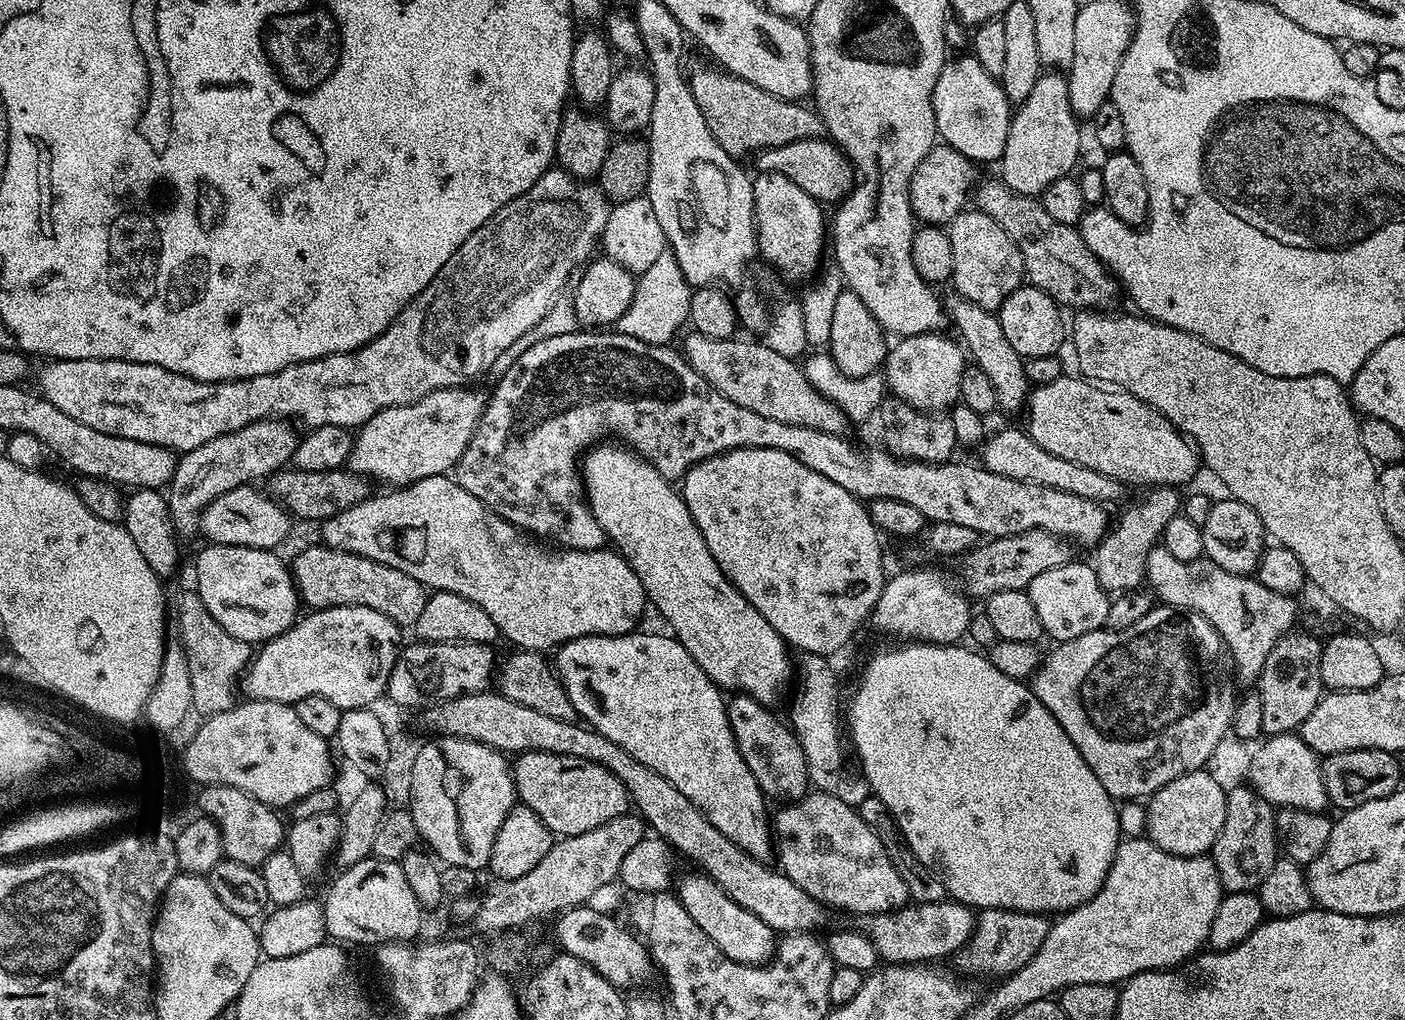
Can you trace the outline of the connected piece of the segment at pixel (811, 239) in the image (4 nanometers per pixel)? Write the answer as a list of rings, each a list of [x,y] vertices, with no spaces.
[[[773,172],[759,173],[752,181],[752,189],[759,259],[777,268],[788,280],[811,281],[817,275],[820,255],[826,252],[826,216],[824,220],[821,201],[806,194],[802,186],[794,186],[790,178]]]

